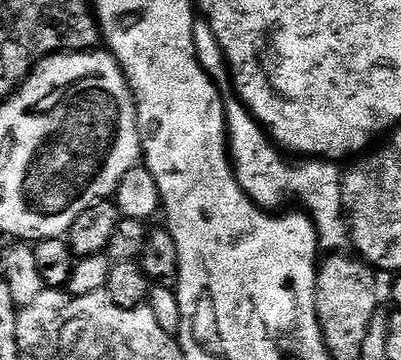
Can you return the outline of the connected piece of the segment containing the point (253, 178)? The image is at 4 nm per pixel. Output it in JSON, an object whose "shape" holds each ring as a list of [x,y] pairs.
{"shape":[[[203,18],[194,19],[193,33],[199,62],[216,84],[221,92],[221,100],[225,103],[225,130],[229,138],[229,154],[239,186],[260,208],[266,210],[277,210],[285,206],[280,204],[285,204],[288,200],[298,200],[302,204],[298,205],[316,226],[317,239],[326,253],[337,254],[348,249],[351,237],[343,206],[342,165],[328,158],[309,158],[304,162],[297,162],[301,164],[288,164],[281,157],[284,156],[282,149],[273,143],[269,133],[262,128],[260,122],[252,116],[233,91],[229,66],[209,23]]]}

